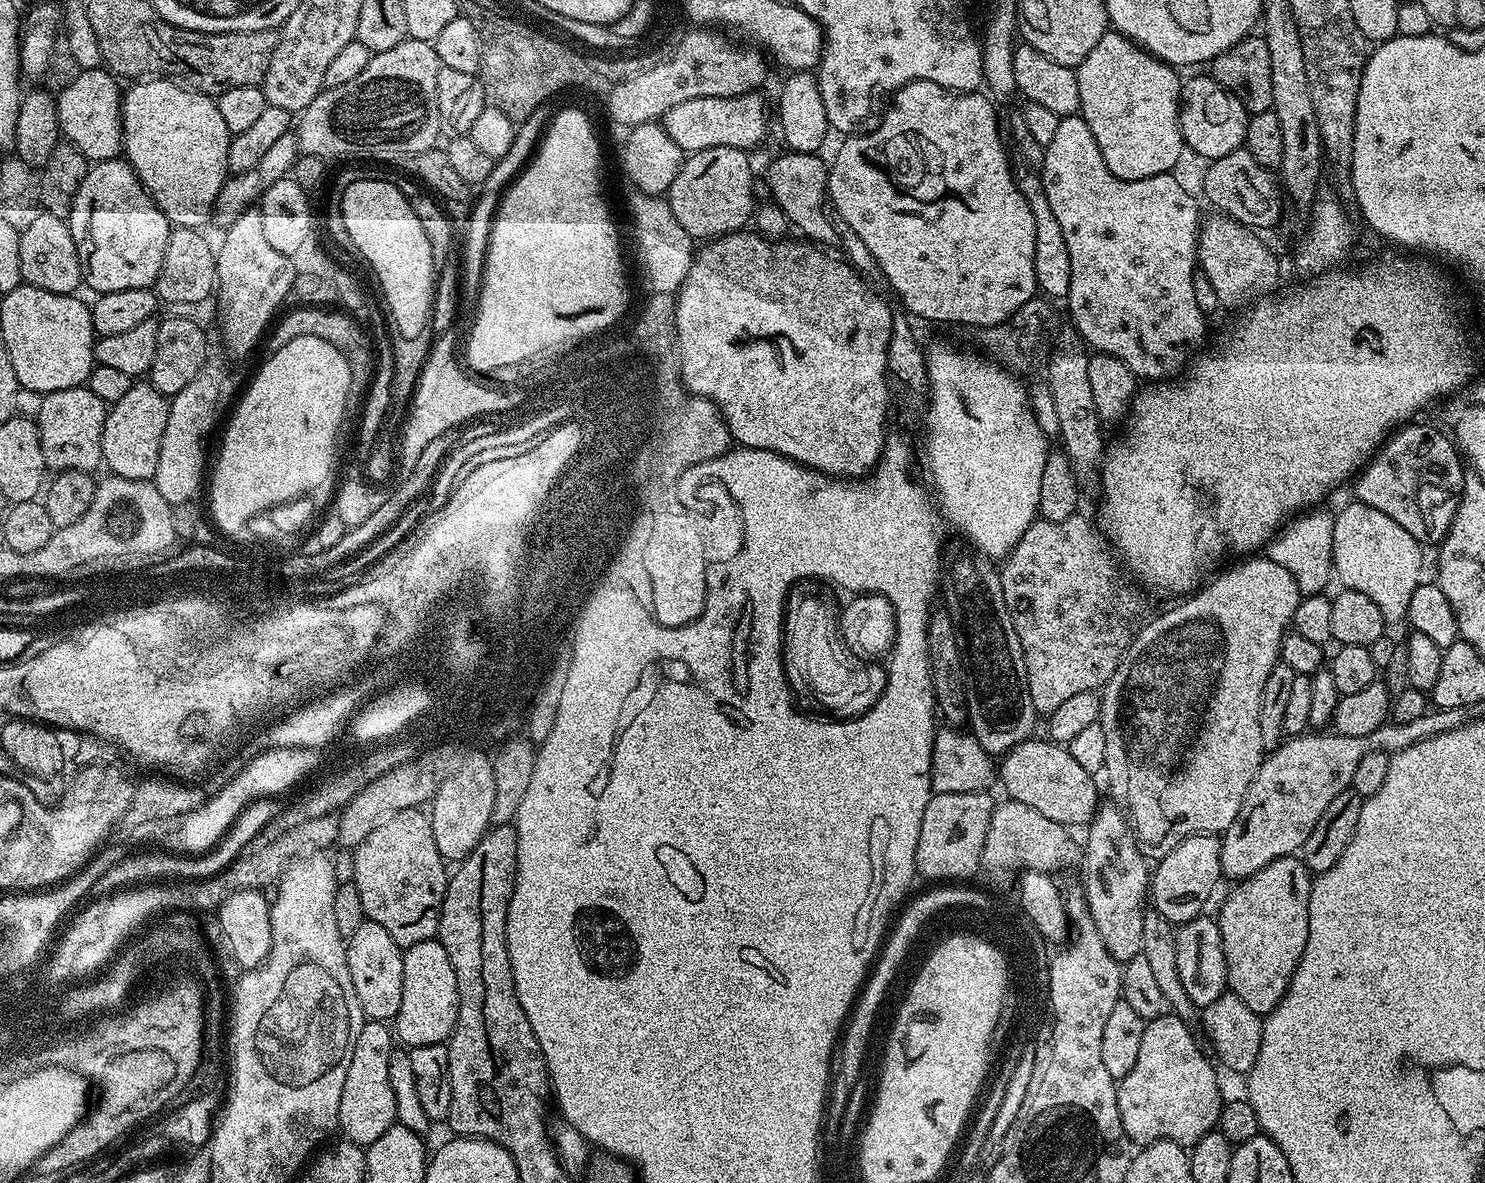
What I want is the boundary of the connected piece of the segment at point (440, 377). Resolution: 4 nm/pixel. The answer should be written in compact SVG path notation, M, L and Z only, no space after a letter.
M436 340L431 345L398 432L399 467L411 470L414 462L418 462L418 454L422 454L422 450L426 450L426 446L430 446L438 434L446 434L446 430L467 425L467 420L476 420L487 412L508 412L516 407L512 396L492 396L491 391L476 388L474 381L468 383L456 368L452 368L452 360L448 360L448 344Z

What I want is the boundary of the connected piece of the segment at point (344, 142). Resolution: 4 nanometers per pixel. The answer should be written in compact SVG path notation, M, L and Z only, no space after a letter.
M406 38L402 42L398 42L398 46L390 46L390 50L375 53L370 58L370 62L366 62L366 70L362 70L362 74L358 74L358 78L345 82L342 86L325 88L323 92L318 94L318 98L314 98L314 102L310 102L310 106L306 106L304 112L299 113L294 124L294 131L301 153L306 156L322 156L325 158L333 158L332 156L361 156L364 160L401 159L400 161L403 161L409 156L437 147L438 141L436 139L441 139L442 136L440 119L438 118L438 70L441 66L435 47L427 40Z

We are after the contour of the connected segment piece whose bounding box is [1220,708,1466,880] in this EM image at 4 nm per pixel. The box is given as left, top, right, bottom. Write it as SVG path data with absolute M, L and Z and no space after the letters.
M1441 708L1429 710L1414 722L1383 724L1374 730L1374 734L1362 738L1304 734L1283 741L1265 757L1243 800L1238 818L1221 835L1221 873L1241 880L1252 876L1278 857L1301 851L1318 819L1326 811L1326 806L1330 806L1338 794L1351 789L1354 770L1358 770L1358 762L1371 748L1389 754L1401 752L1406 750L1406 746L1414 746L1426 738L1449 732L1456 725L1465 723L1465 720L1465 709Z

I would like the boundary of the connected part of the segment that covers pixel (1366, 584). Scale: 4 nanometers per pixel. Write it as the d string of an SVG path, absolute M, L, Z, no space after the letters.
M1351 502L1334 516L1334 542L1332 543L1332 566L1335 579L1358 594L1366 594L1382 610L1389 625L1403 621L1408 615L1410 598L1422 582L1420 567L1424 564L1422 546L1414 534L1402 530L1394 518L1386 518L1382 510Z

